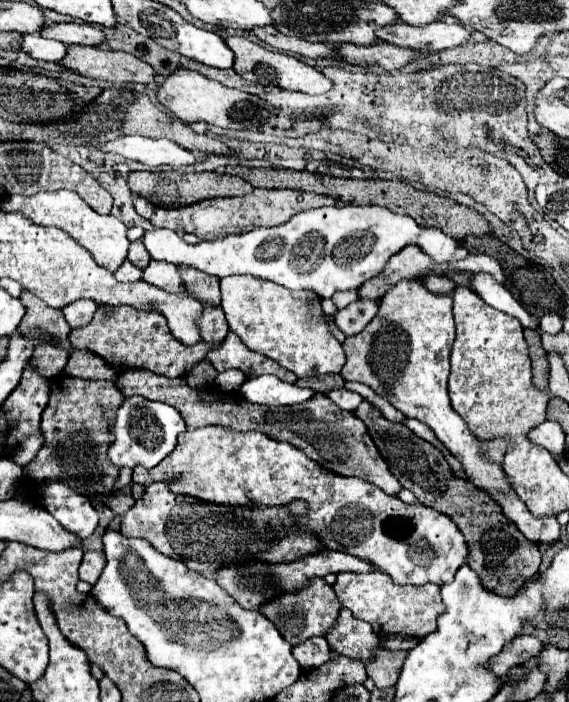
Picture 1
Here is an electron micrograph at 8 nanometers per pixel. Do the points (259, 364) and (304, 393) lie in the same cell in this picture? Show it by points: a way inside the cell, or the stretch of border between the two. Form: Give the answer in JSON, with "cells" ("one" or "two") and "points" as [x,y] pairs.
{"cells":"two","points":[[246,379],[251,379],[262,375],[273,375],[283,380],[283,382],[288,382],[291,384],[297,383]]}

